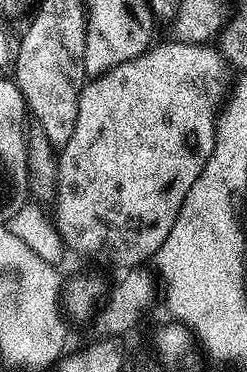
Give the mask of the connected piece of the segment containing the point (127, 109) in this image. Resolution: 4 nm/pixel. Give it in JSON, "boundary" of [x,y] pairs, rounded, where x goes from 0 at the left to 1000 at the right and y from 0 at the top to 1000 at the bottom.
{"boundary":[[[688,105],[664,110],[664,121],[615,118],[591,142],[555,148],[555,159],[522,159],[522,169],[490,169],[490,180],[457,180],[413,196],[405,207],[372,207],[356,215],[312,277],[312,341],[296,341],[296,374],[279,374],[279,384],[263,384],[263,395],[235,414],[239,468],[215,543],[215,591],[259,661],[283,677],[291,669],[296,677],[324,680],[328,688],[356,691],[401,712],[470,712],[482,728],[591,715],[623,694],[652,653],[668,653],[668,632],[700,621],[700,599],[733,567],[733,546],[749,546],[749,524],[765,524],[765,503],[798,492],[798,470],[814,470],[862,406],[870,328],[895,290],[895,263],[911,250],[903,215],[915,212],[927,185],[883,129],[850,118],[717,116]]]}

